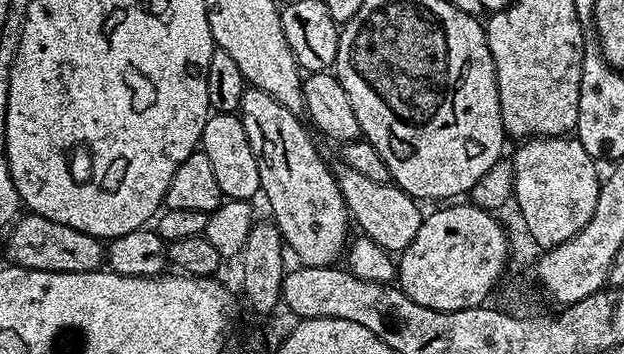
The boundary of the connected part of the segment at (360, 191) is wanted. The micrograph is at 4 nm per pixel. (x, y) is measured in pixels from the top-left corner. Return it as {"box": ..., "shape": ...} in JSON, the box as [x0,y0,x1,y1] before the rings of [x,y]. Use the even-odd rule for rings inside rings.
{"box":[333,164,424,252],"shape":[[[338,164],[333,167],[334,179],[338,181],[340,192],[346,201],[346,207],[350,213],[353,225],[358,226],[365,237],[371,238],[381,250],[387,252],[401,252],[416,240],[416,232],[420,232],[420,224],[424,217],[424,210],[421,210],[419,203],[410,194],[394,185],[393,181],[377,183],[368,180],[356,172],[355,168],[345,164]]]}

